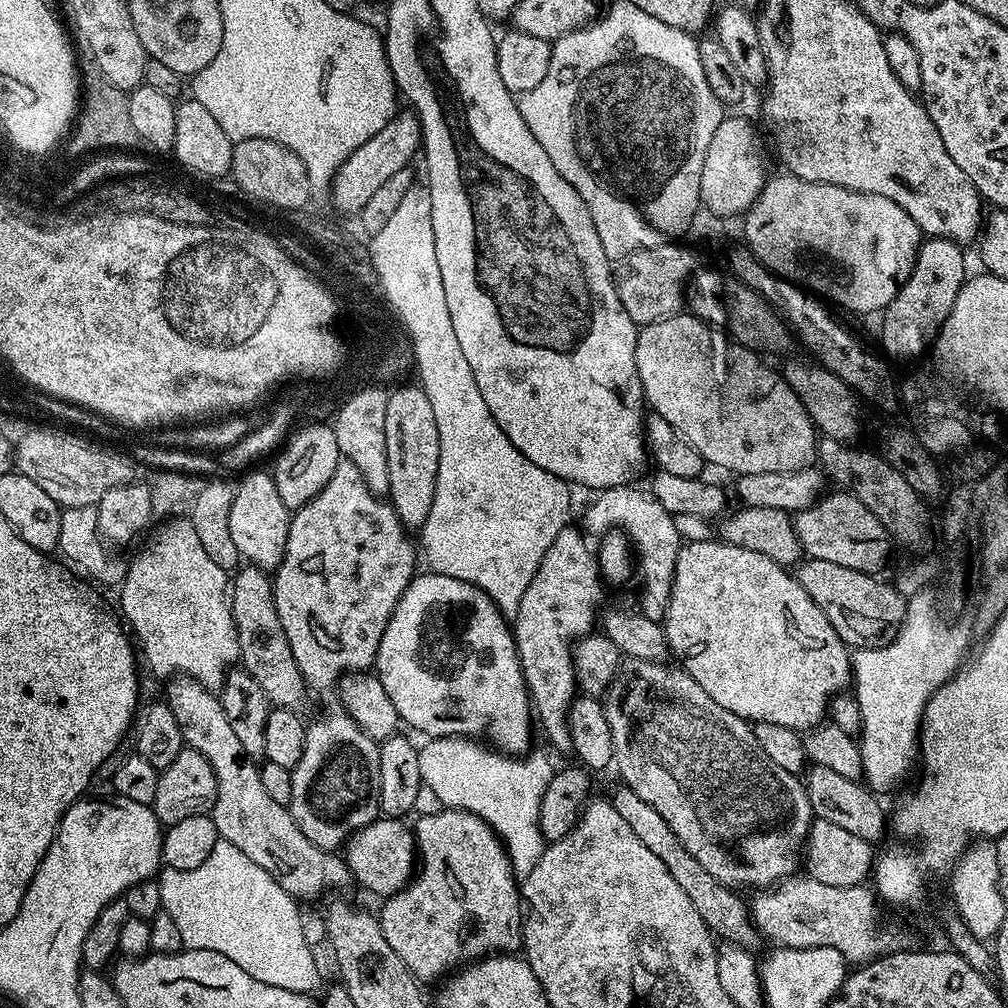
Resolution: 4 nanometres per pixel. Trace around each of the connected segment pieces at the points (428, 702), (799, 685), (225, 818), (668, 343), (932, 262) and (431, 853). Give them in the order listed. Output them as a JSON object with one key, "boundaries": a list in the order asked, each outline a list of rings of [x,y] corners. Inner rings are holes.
{"boundaries":[[[[431,570],[425,571],[423,574],[418,574],[413,577],[410,586],[405,589],[396,604],[396,609],[393,610],[388,625],[385,628],[384,636],[380,640],[380,647],[376,652],[376,661],[374,663],[375,671],[382,686],[385,687],[386,694],[389,695],[390,702],[397,708],[399,719],[409,724],[412,728],[417,728],[420,732],[425,732],[423,735],[428,738],[437,736],[467,736],[469,738],[484,738],[480,736],[489,736],[491,743],[495,745],[501,752],[509,754],[524,754],[529,751],[528,739],[532,736],[532,722],[534,726],[534,707],[528,692],[528,686],[524,682],[524,672],[521,670],[520,658],[516,654],[516,642],[513,629],[510,627],[509,621],[505,619],[495,602],[480,588],[474,587],[473,584],[462,582],[458,578],[450,578],[443,576]],[[435,612],[457,612],[458,615],[464,616],[464,629],[461,632],[456,632],[452,636],[452,640],[444,640],[436,648],[436,660],[428,660],[424,664],[424,651],[431,646],[432,640],[428,636],[424,636],[424,623],[427,622],[428,616],[432,616]]],[[[719,538],[685,543],[681,547],[676,563],[674,582],[670,590],[670,602],[662,625],[671,655],[680,656],[679,663],[684,671],[692,675],[694,682],[698,682],[702,686],[702,690],[706,690],[706,694],[710,694],[710,698],[714,698],[714,702],[718,702],[718,706],[738,714],[749,722],[765,720],[774,722],[778,726],[797,730],[815,728],[825,719],[832,697],[845,691],[854,680],[849,645],[845,644],[844,639],[836,633],[834,626],[830,626],[830,618],[826,618],[826,614],[822,614],[822,610],[816,605],[814,598],[810,598],[810,594],[806,594],[806,590],[802,590],[795,575],[787,567],[772,561],[765,554],[754,553],[752,550],[743,549],[742,546],[725,544]]],[[[183,674],[171,677],[167,684],[166,703],[174,710],[174,718],[178,718],[185,745],[198,750],[214,770],[216,801],[212,803],[210,815],[220,839],[238,846],[250,862],[262,866],[297,901],[312,900],[327,888],[340,888],[349,883],[350,873],[343,859],[335,851],[310,842],[298,830],[291,811],[266,794],[260,769],[242,750],[242,742],[238,742],[234,726],[226,719],[219,695],[194,677]]],[[[677,314],[665,320],[659,320],[657,324],[643,325],[636,338],[636,365],[647,407],[662,418],[666,418],[666,422],[670,422],[670,426],[674,426],[674,430],[678,430],[684,440],[690,442],[690,446],[694,446],[694,450],[698,450],[698,454],[702,454],[702,458],[709,465],[717,464],[718,467],[732,472],[731,474],[799,472],[800,469],[809,467],[817,455],[818,430],[811,418],[808,417],[808,412],[804,409],[803,404],[794,394],[794,390],[785,382],[783,375],[779,371],[771,372],[752,352],[755,351],[751,347],[729,339],[719,327],[712,327],[711,324],[705,323],[699,317],[691,314]]],[[[928,238],[921,243],[910,278],[882,313],[884,325],[880,328],[880,340],[889,357],[908,360],[929,351],[958,298],[960,288],[966,283],[964,252],[955,240],[947,238]]],[[[455,808],[426,814],[416,822],[414,837],[418,867],[408,884],[387,897],[378,911],[382,934],[386,934],[386,942],[390,942],[394,954],[406,962],[417,980],[427,982],[439,981],[457,966],[501,950],[515,953],[522,944],[522,896],[518,891],[518,877],[512,871],[500,837],[480,816],[472,812],[457,812]]]]}

